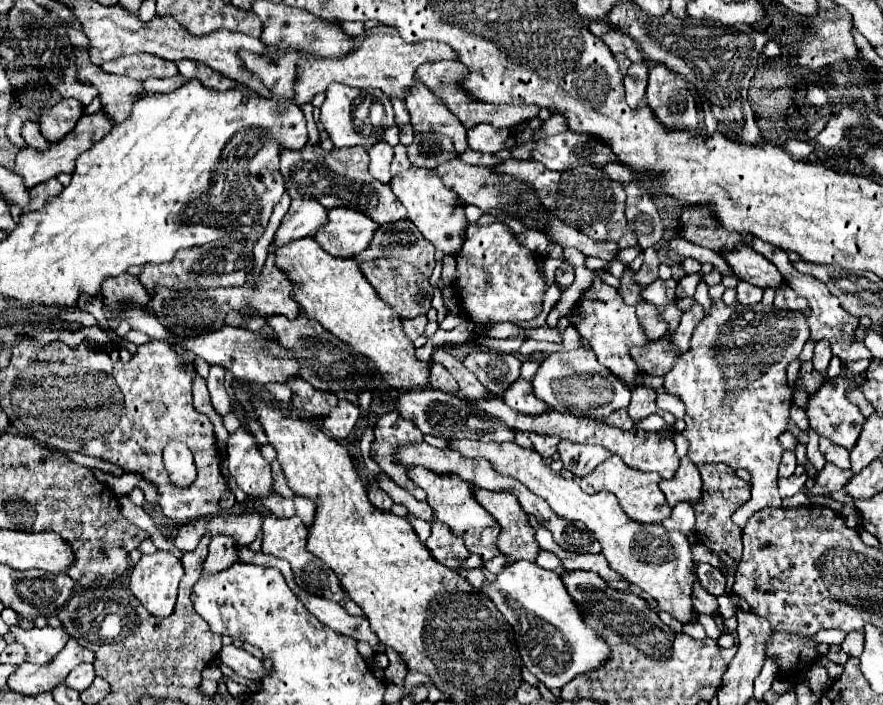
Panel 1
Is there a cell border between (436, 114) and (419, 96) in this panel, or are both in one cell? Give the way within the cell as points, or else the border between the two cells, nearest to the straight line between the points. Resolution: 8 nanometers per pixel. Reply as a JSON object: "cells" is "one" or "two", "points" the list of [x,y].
{"cells":"one","points":[[426,108]]}

